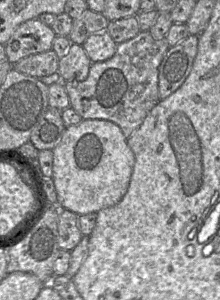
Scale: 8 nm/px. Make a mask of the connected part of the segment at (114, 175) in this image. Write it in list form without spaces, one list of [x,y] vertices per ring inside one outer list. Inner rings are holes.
[[[83,119],[79,124],[68,126],[52,151],[52,180],[58,196],[59,209],[66,209],[77,215],[97,214],[100,210],[119,203],[126,194],[135,164],[135,155],[121,128],[114,122],[103,119]]]

